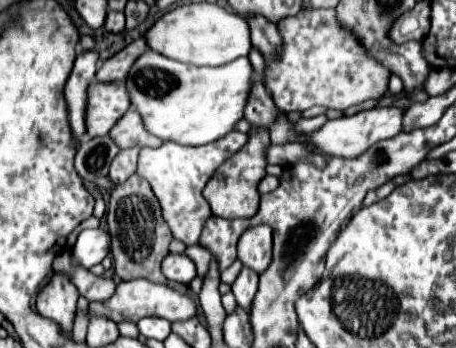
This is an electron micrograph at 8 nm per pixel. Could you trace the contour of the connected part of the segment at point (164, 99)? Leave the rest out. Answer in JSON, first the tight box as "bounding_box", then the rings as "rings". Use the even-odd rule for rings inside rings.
{"bounding_box":[125,52,253,146],"rings":[[[149,52],[135,62],[125,84],[133,108],[143,116],[147,130],[161,140],[175,140],[187,146],[203,146],[227,136],[243,118],[243,110],[253,86],[253,66],[249,58],[237,58],[227,66],[207,68],[183,64]]]}

